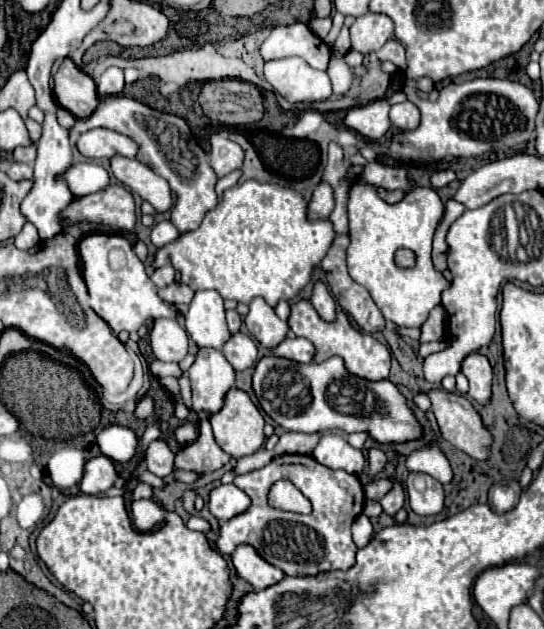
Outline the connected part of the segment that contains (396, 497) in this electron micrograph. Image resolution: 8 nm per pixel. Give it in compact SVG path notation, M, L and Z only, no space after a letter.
M391 476L389 480L393 482L393 488L391 488L391 490L389 490L381 500L379 500L379 504L383 506L385 514L393 516L397 510L401 510L401 508L403 508L405 490L403 490L403 486L401 486L401 482L399 482L399 478L397 478L397 476Z

